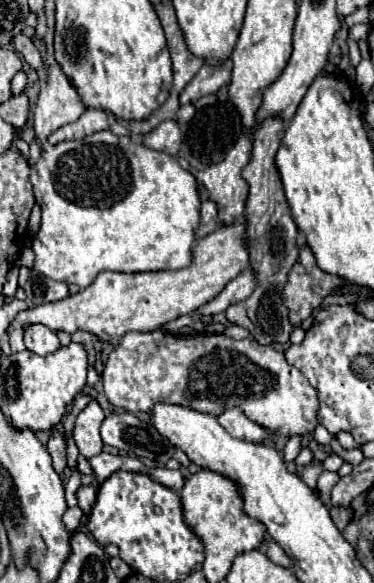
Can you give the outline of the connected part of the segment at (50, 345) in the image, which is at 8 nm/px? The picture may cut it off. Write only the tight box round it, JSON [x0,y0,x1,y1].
[24,323,60,355]

